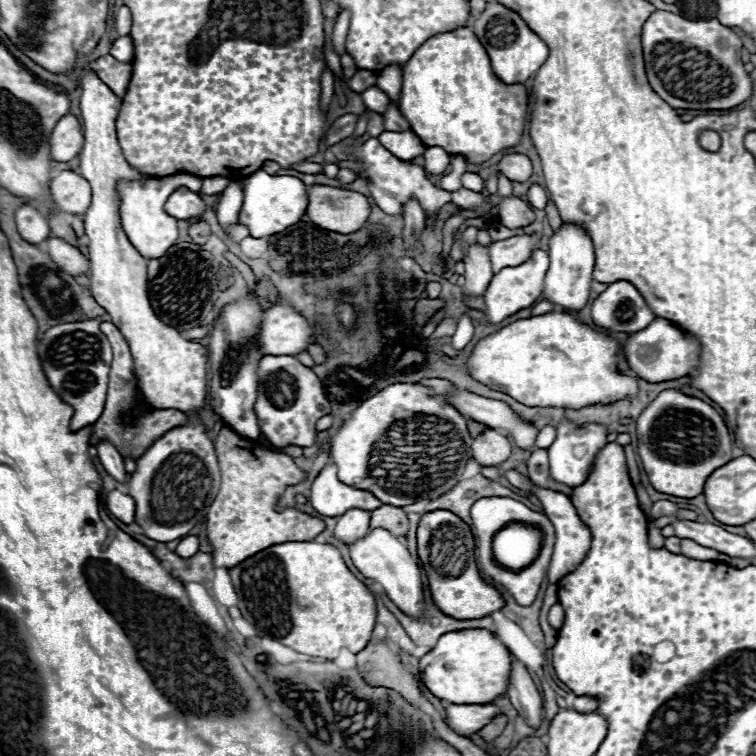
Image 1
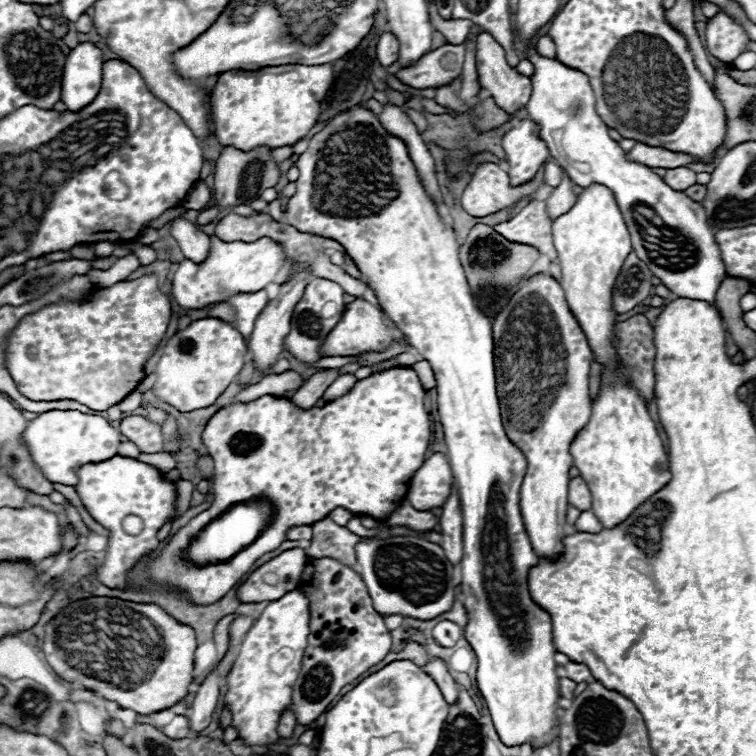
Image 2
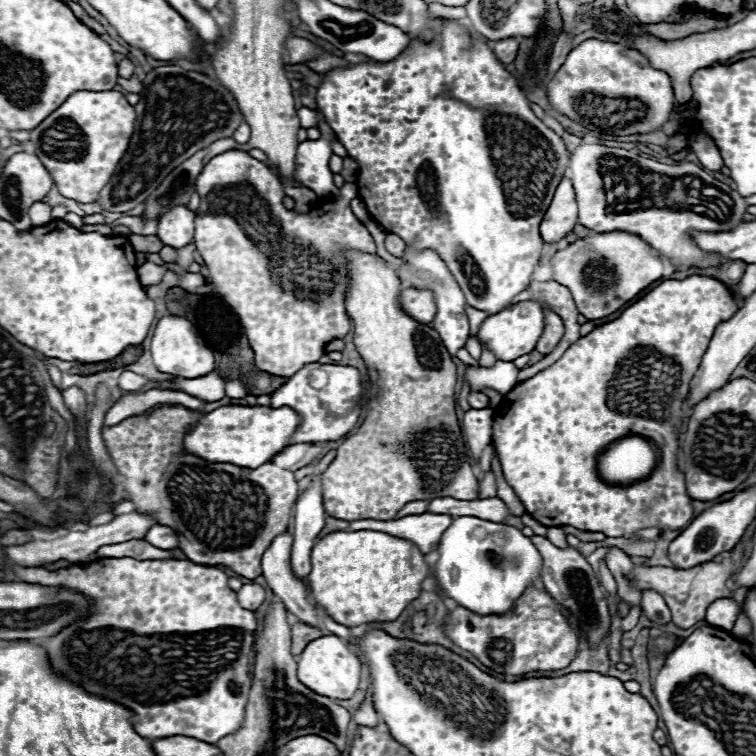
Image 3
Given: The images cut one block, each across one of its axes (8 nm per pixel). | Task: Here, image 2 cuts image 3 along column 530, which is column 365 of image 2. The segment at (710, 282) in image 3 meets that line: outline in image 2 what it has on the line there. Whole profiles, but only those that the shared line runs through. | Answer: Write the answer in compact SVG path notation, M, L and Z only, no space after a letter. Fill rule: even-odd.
M408 366L388 368L372 372L368 378L356 380L348 394L326 402L324 406L312 406L308 410L298 408L288 398L262 396L248 404L234 404L220 408L202 432L202 442L214 460L214 502L208 510L200 512L178 530L160 556L150 558L146 566L148 582L172 584L186 590L196 604L212 604L220 600L238 580L252 568L252 564L266 552L276 550L292 526L312 526L328 516L334 508L346 508L356 516L370 516L374 520L388 520L388 516L402 504L412 474L426 458L430 444L430 414L424 410L424 386L418 374ZM266 496L276 506L272 524L256 538L254 548L244 548L226 562L196 566L186 558L188 544L198 536L204 524L212 522L220 512L226 512L232 504Z

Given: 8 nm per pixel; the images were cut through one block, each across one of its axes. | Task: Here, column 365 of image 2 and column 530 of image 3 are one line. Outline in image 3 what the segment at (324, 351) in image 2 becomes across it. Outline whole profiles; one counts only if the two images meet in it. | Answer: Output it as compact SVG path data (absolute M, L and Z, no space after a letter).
M526 300L526 302L518 302L514 306L508 306L498 314L488 316L482 322L482 328L480 328L480 332L476 336L478 336L478 340L482 344L486 344L488 348L492 348L496 352L496 358L512 362L518 356L530 354L536 348L536 342L542 336L542 332L544 332L542 306L538 302L534 302L534 300Z

